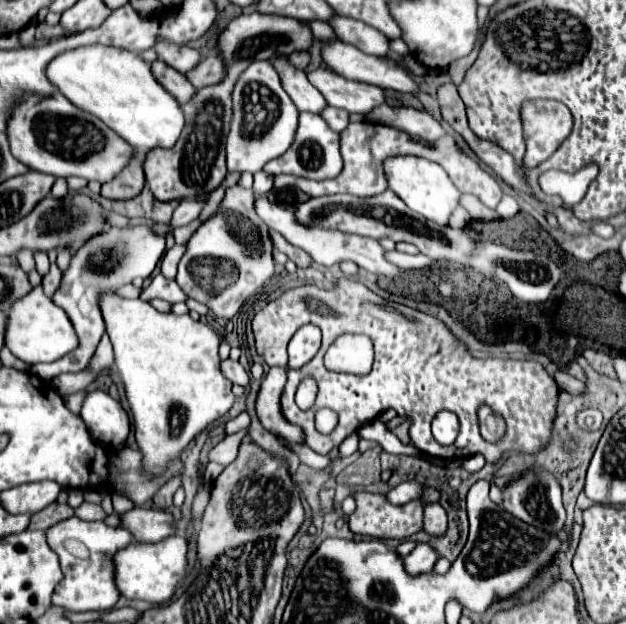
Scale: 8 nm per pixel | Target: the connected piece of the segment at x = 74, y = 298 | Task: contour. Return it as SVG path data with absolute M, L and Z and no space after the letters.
M135 225L135 227L125 227L125 229L111 227L109 231L89 239L81 249L77 249L73 253L71 265L61 281L59 291L53 295L53 303L59 305L61 309L65 309L65 313L69 315L69 319L77 331L77 337L79 337L79 347L49 365L47 363L35 365L33 373L39 375L41 379L49 381L61 373L83 371L89 365L89 361L105 333L105 323L103 323L103 317L101 317L101 311L97 305L97 297L107 289L117 289L125 283L131 283L135 277L147 279L151 275L151 271L155 269L155 265L159 263L163 251L165 251L165 239L155 235L151 231L151 227L147 227L147 225Z

